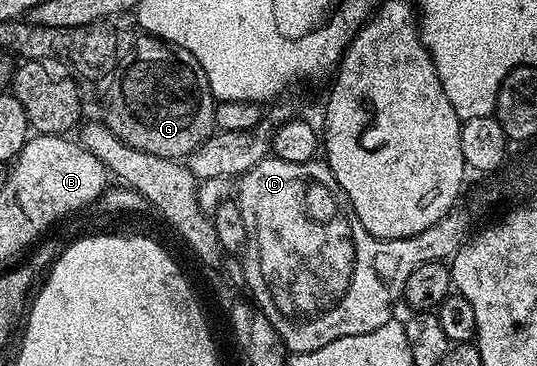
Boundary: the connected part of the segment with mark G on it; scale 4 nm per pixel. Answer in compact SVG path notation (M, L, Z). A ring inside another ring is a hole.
M141 33L138 36L130 47L128 44L120 52L114 76L121 77L125 83L117 91L118 101L106 101L103 122L119 141L143 153L184 160L215 130L215 100L209 92L209 83L191 53L155 35Z

